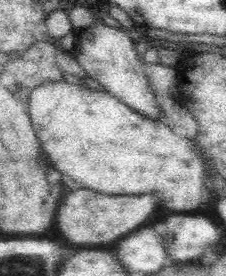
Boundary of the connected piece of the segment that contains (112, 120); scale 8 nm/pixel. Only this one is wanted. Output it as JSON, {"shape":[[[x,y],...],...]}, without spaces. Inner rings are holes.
{"shape":[[[42,81],[28,95],[28,113],[32,129],[36,131],[42,159],[48,171],[56,169],[66,181],[80,181],[84,189],[94,189],[98,193],[110,195],[142,195],[152,191],[162,191],[162,209],[174,211],[194,211],[202,201],[202,151],[196,147],[194,139],[180,137],[162,121],[152,121],[122,105],[116,97],[102,91],[92,91],[84,85],[74,85],[68,81]]]}

